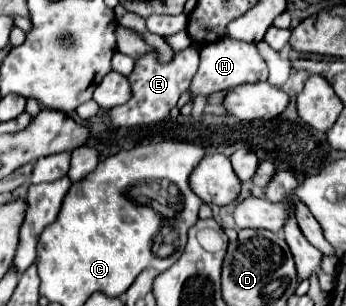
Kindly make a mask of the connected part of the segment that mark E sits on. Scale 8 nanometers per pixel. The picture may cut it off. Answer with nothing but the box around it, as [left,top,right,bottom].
[107,47,199,127]

